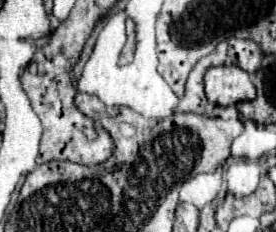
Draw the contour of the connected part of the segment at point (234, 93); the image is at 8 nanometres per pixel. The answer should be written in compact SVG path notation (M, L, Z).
M237 65L211 67L205 73L205 93L213 105L237 105L255 97L255 85L247 71Z

